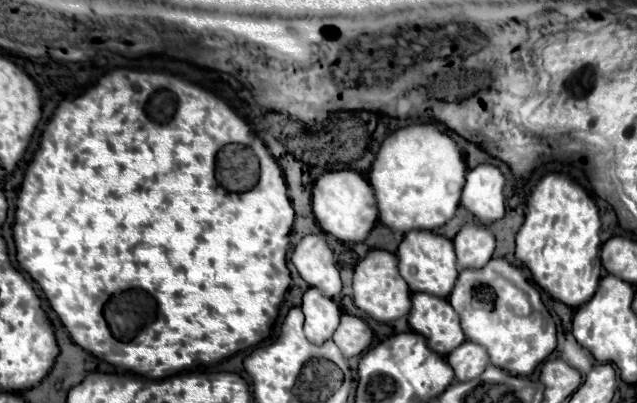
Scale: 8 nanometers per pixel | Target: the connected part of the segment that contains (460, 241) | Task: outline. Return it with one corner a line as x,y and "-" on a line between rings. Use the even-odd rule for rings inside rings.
469,222
453,240
459,268
483,268
493,258
495,238
487,226

